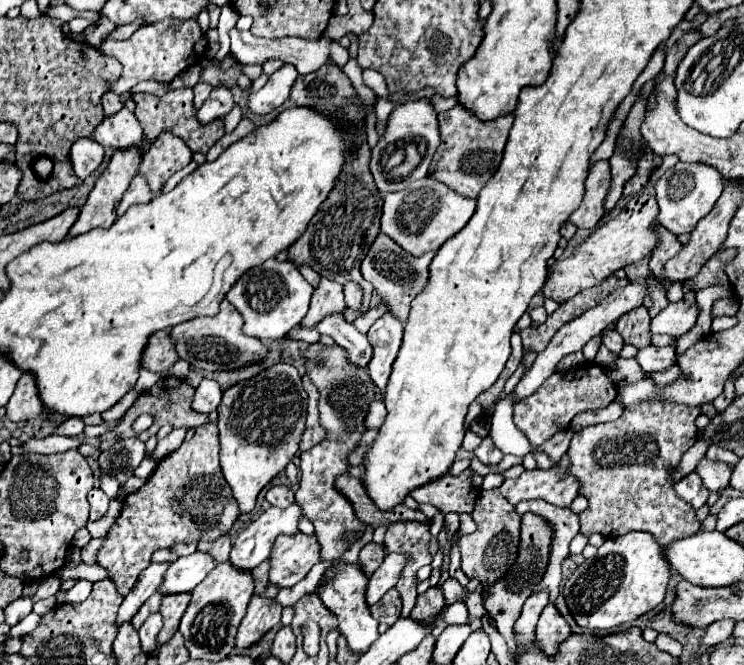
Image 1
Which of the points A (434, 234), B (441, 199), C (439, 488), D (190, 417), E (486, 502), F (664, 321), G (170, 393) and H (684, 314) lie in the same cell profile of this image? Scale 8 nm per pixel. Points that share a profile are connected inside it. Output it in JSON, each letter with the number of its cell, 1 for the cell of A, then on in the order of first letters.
{"A":1,"B":1,"C":2,"D":3,"E":4,"F":5,"G":3,"H":5}

